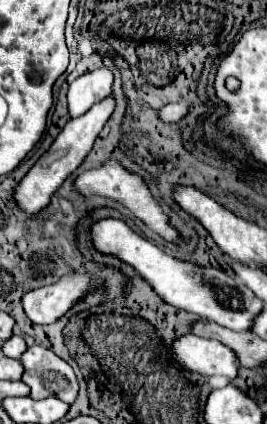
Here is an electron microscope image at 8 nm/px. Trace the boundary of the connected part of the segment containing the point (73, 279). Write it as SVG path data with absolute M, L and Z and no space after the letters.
M68 273L52 285L28 291L22 297L24 311L34 323L50 325L64 317L76 303L84 301L92 289L94 283L88 273Z

